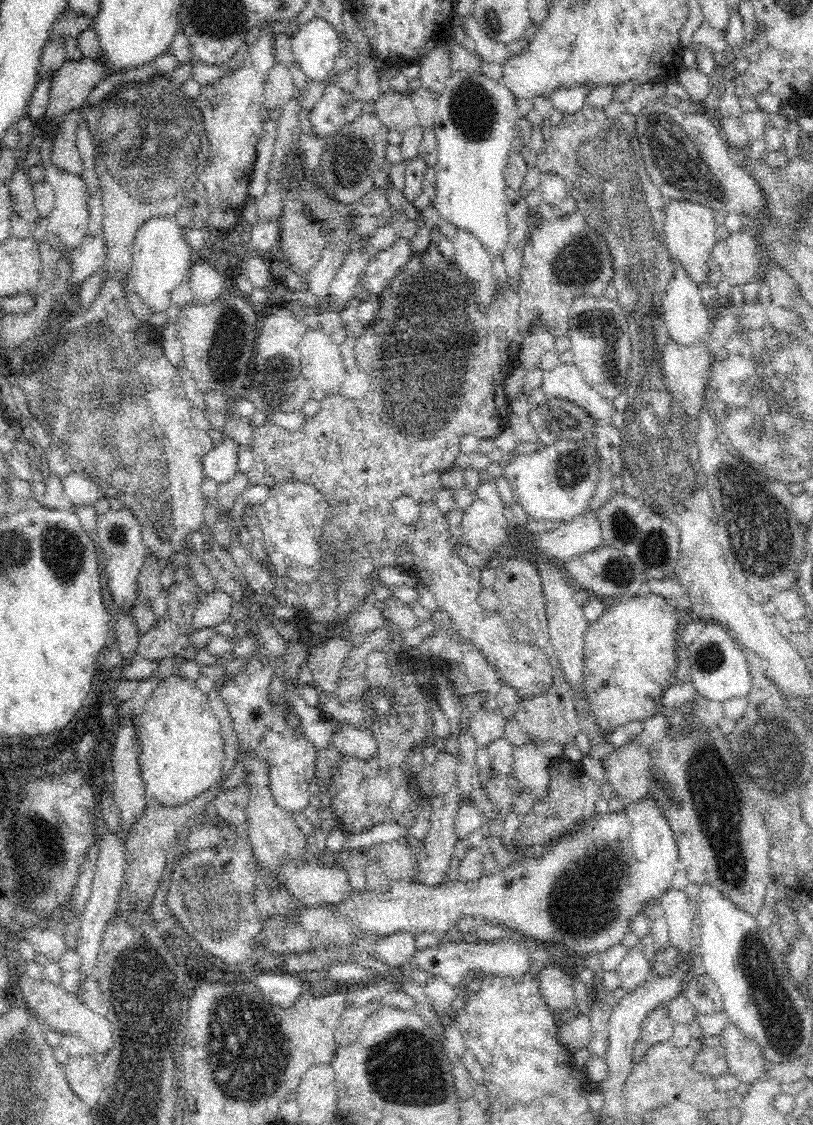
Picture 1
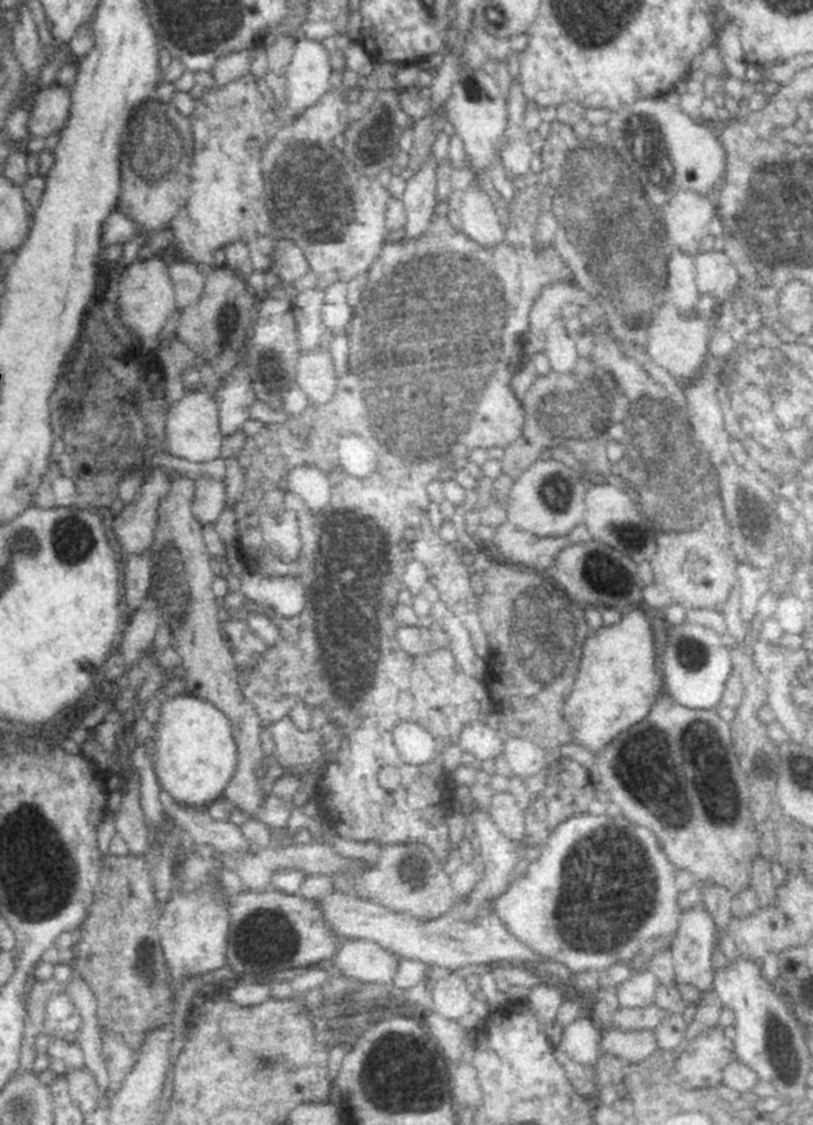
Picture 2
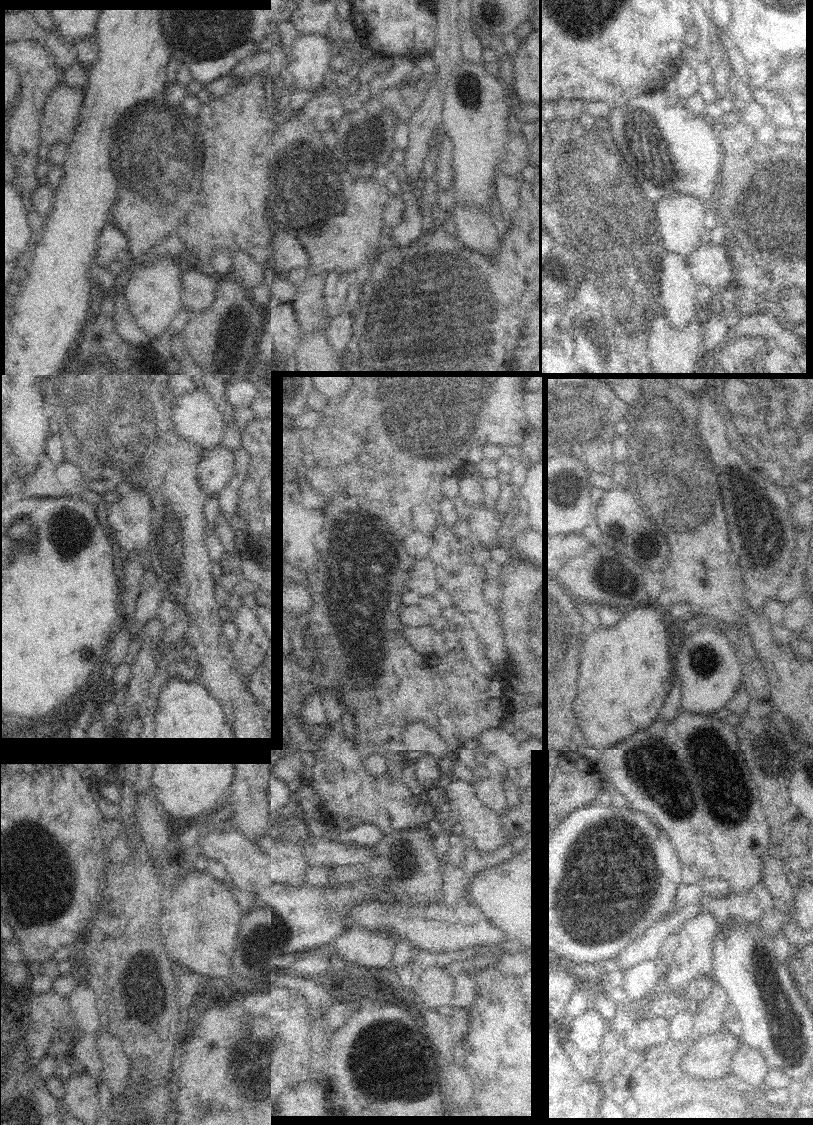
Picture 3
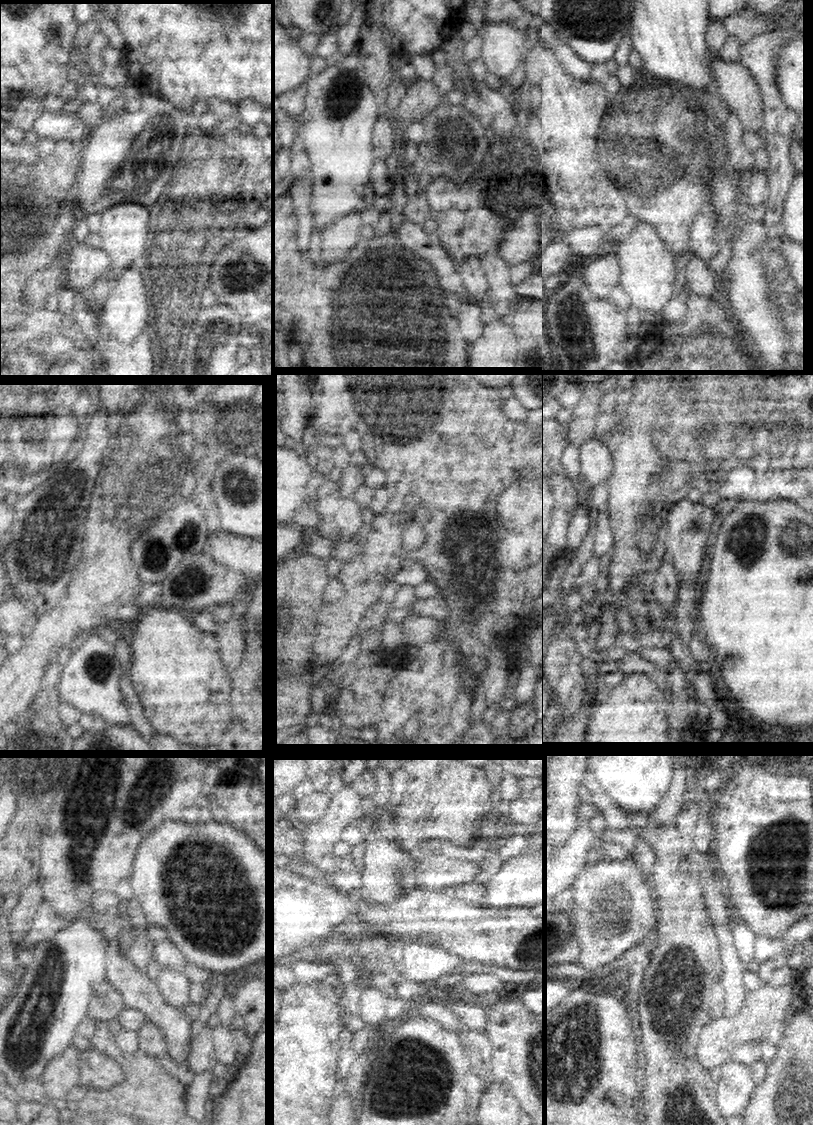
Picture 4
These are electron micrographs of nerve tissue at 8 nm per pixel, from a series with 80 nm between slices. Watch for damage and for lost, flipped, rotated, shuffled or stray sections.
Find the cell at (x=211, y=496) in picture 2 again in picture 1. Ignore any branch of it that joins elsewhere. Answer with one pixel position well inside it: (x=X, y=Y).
(x=220, y=465)

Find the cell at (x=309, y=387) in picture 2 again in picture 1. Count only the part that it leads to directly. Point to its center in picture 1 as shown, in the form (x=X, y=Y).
(x=322, y=363)

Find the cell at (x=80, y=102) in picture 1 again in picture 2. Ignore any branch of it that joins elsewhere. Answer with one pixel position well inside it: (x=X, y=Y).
(x=50, y=109)

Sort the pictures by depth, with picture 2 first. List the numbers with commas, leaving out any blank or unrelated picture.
2, 3, 4, 1

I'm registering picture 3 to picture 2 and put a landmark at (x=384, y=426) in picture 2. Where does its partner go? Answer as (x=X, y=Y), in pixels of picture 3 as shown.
(x=396, y=427)

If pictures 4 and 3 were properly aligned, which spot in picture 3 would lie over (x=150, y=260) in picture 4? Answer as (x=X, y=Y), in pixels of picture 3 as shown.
(x=654, y=253)

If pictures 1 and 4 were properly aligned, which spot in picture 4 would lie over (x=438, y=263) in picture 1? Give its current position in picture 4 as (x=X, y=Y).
(x=378, y=255)

